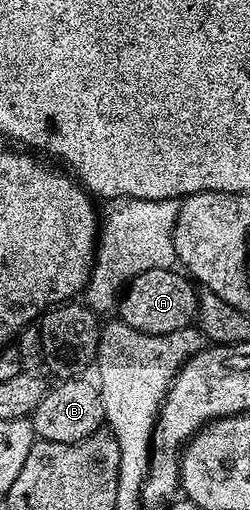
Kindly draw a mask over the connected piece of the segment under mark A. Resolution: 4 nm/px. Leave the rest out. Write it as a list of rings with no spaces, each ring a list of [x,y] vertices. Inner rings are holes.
[[[150,268],[150,272],[134,276],[119,299],[119,321],[143,334],[178,332],[193,325],[198,305],[197,287],[183,273],[175,274],[174,271],[172,268]]]

